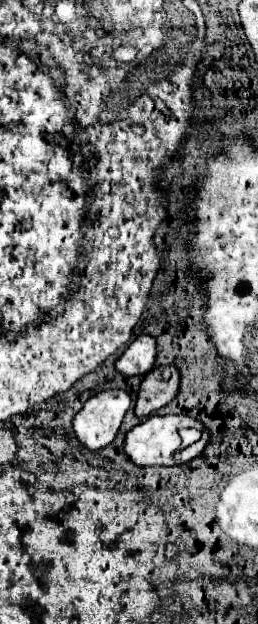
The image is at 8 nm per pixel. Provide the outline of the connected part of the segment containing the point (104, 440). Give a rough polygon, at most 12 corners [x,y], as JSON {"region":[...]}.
{"region":[[125,390],[91,396],[73,420],[89,450],[115,440],[131,398]]}

